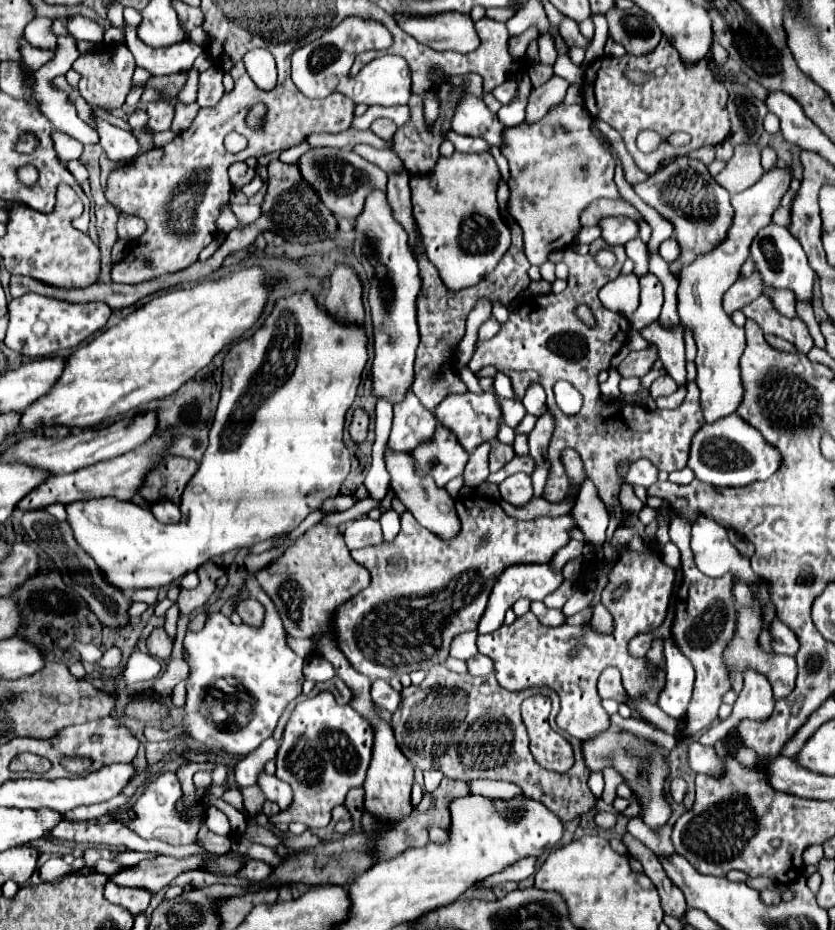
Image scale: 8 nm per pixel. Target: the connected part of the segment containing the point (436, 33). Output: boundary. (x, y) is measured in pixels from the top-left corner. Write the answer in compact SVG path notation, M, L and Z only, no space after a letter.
M447 11L435 15L407 15L393 13L397 25L423 45L435 51L471 53L479 47L479 37L469 15Z

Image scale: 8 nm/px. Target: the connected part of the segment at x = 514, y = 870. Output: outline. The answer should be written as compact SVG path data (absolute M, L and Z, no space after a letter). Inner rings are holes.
M529 857L529 859L525 859L525 861L521 861L521 863L517 863L517 865L509 867L509 869L505 869L505 871L497 873L497 875L487 877L487 879L481 881L479 885L483 885L483 887L493 887L493 885L505 881L520 882L533 873L533 865L535 865L535 859ZM527 867L529 867L529 869L527 869Z

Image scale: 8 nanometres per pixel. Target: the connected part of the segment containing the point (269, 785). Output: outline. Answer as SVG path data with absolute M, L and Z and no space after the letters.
M259 775L259 787L263 789L265 797L273 803L277 803L281 809L289 809L293 803L293 793L287 783L277 779L275 775Z

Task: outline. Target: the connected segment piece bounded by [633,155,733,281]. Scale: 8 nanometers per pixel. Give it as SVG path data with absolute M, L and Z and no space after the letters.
M675 157L671 165L663 171L657 171L651 179L643 183L635 183L633 191L657 213L669 219L675 227L675 239L681 247L681 255L669 265L673 277L679 281L679 273L685 265L693 263L699 255L713 251L723 239L733 221L733 207L729 203L729 193L717 185L717 181L709 175L707 167L701 161L689 157Z

